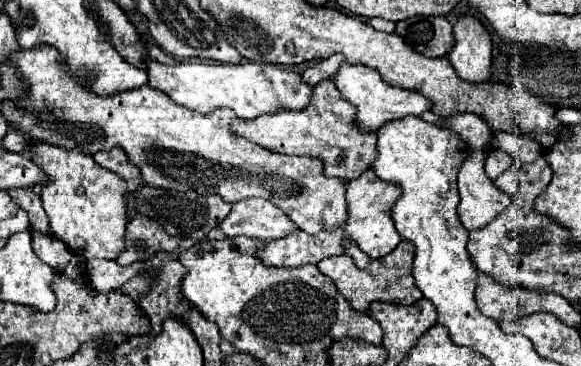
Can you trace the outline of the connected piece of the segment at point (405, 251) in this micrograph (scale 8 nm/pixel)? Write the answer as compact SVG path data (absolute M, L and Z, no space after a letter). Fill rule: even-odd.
M401 241L389 255L371 261L367 269L359 269L349 255L339 255L339 257L327 257L319 265L319 271L333 279L337 291L349 299L349 305L355 311L369 313L369 305L375 301L385 301L385 303L395 303L395 305L413 305L415 301L421 299L421 291L413 283L411 267L413 267L413 245L407 241Z

